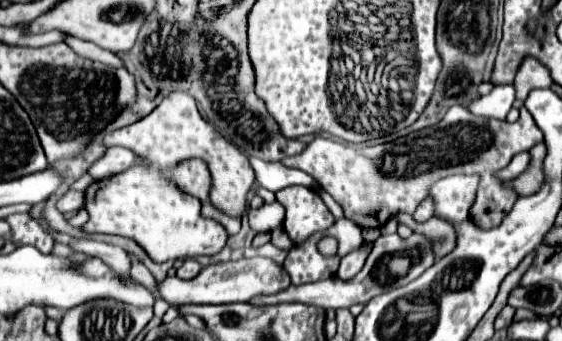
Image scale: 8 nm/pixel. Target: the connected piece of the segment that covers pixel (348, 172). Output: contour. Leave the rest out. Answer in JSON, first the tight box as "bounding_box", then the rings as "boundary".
{"bounding_box":[281,105,543,229],"boundary":[[[455,105],[437,125],[399,137],[397,143],[401,145],[389,147],[389,143],[385,143],[373,147],[353,147],[341,141],[315,137],[299,155],[287,157],[281,163],[309,173],[319,187],[343,207],[345,217],[361,229],[379,229],[397,213],[413,215],[437,179],[453,173],[479,175],[477,197],[469,213],[475,227],[491,229],[507,217],[519,197],[509,187],[509,181],[497,177],[497,173],[509,165],[513,155],[529,151],[539,141],[543,141],[543,133],[525,107],[521,107],[519,119],[509,123],[471,115],[467,107]]]}

